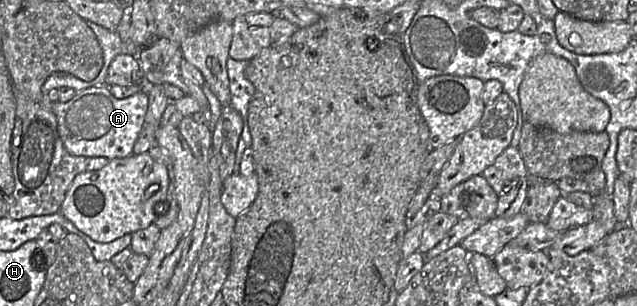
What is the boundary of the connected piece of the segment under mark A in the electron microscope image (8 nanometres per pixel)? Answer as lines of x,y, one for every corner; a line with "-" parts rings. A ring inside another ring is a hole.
55,72
48,76
42,86
42,98
40,102
55,114
60,138
65,149
72,155
101,156
109,160
133,154
134,144
139,136
148,109
149,98
146,91
140,91
126,98
116,98
109,90
110,85
103,84
76,91
74,97
66,102
49,101
45,94
51,89
66,84
62,83
66,82
64,80
75,80
75,75
66,72

